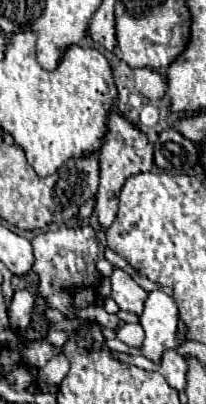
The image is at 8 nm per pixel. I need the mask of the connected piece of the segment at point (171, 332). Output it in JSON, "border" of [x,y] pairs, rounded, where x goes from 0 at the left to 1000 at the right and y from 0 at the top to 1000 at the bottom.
{"border":[[[782,718],[723,723],[704,772],[675,792],[704,817],[704,847],[675,866],[694,881],[714,881],[743,896],[772,896],[791,866],[859,861],[869,762],[830,733],[811,733]]]}

